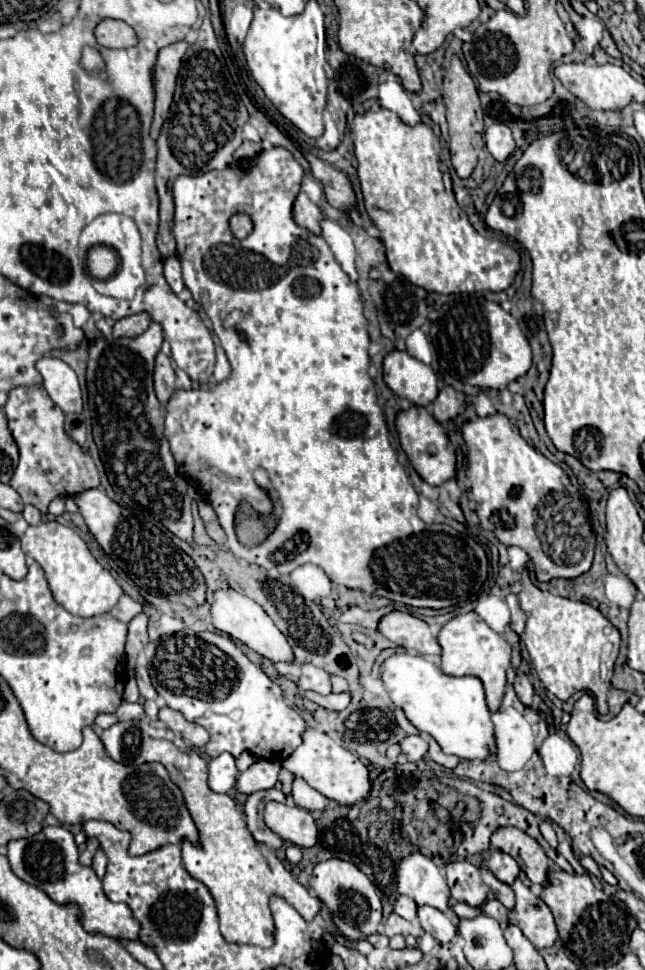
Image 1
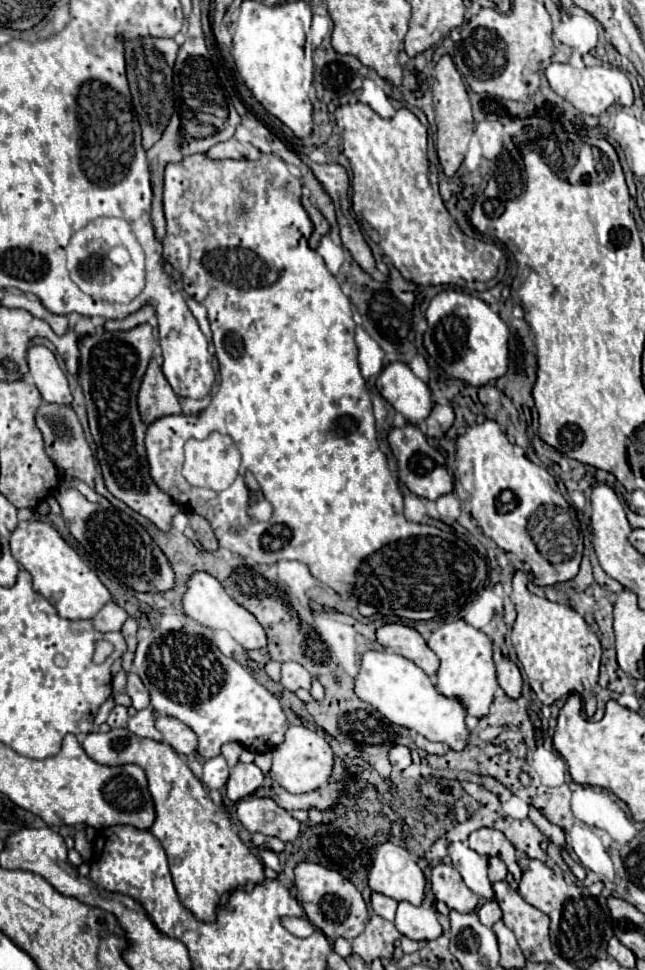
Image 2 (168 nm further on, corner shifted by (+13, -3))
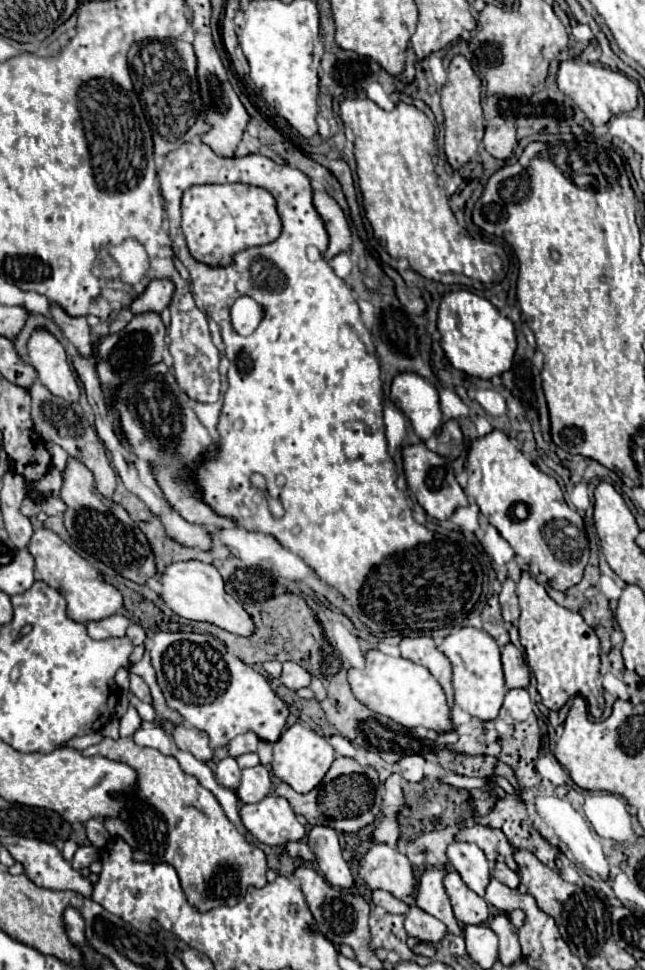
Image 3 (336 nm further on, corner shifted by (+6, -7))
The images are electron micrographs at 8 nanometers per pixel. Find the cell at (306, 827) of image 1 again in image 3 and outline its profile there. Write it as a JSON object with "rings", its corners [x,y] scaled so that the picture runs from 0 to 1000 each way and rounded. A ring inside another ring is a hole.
{"rings":[[[416,820],[394,830],[375,830],[372,844],[378,853],[412,871],[440,871],[447,867],[465,867],[474,861],[450,828],[431,820]]]}

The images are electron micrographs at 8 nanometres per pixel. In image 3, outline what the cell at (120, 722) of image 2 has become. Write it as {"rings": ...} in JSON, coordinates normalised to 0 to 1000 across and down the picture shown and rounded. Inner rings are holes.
{"rings":[[[202,727],[198,733],[192,735],[192,739],[186,741],[186,758],[189,760],[205,760],[217,752],[217,747],[220,747],[220,741],[217,741],[211,729]]]}

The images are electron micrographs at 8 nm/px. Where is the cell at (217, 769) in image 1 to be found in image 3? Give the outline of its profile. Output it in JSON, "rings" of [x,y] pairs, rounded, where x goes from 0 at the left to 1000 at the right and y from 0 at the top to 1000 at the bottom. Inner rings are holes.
{"rings":[[[350,780],[338,787],[335,791],[335,805],[350,811],[350,813],[360,813],[366,815],[369,809],[372,809],[372,791],[366,787],[363,780]]]}

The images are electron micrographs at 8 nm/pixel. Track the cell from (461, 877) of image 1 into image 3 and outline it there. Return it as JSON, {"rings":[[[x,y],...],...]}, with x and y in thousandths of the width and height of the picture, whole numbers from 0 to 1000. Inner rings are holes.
{"rings":[[[701,898],[691,902],[691,919],[701,929],[704,943],[713,952],[722,954],[744,954],[757,947],[757,933],[747,925],[741,925],[719,908],[716,904]]]}

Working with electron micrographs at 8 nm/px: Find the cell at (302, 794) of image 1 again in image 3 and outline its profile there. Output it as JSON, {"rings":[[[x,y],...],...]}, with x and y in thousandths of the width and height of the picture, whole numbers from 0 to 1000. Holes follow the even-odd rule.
{"rings":[[[484,853],[478,859],[478,871],[493,884],[493,894],[505,908],[518,914],[543,916],[549,914],[549,904],[540,890],[530,886],[530,875],[524,871],[524,859],[512,853]]]}

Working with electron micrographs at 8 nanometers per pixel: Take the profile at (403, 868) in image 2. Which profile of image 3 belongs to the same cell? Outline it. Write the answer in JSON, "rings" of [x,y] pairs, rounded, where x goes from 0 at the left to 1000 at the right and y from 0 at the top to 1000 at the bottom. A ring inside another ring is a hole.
{"rings":[[[577,871],[558,886],[555,904],[574,916],[595,916],[626,931],[642,933],[645,906],[629,881],[605,871]]]}

